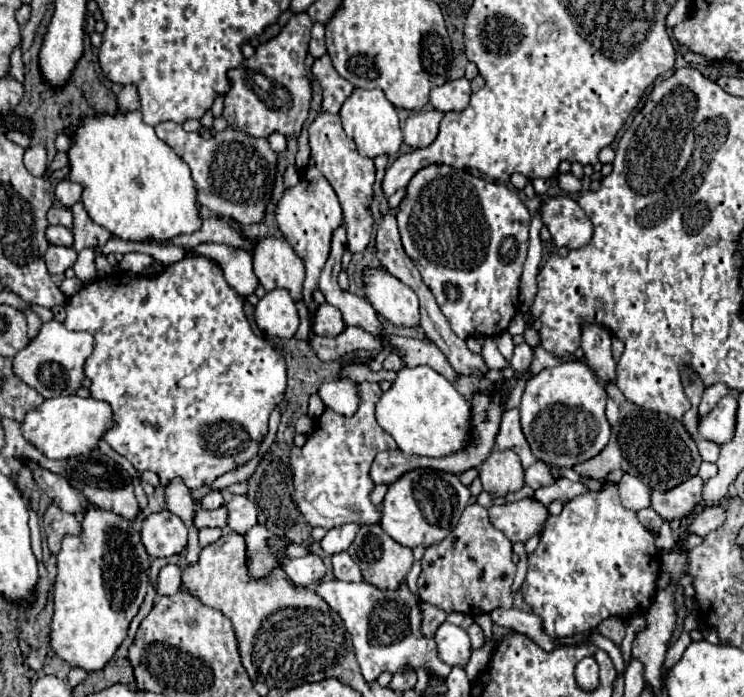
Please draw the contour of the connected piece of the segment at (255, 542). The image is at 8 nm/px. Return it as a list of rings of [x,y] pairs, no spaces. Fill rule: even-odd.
[[[255,525],[253,529],[249,529],[245,539],[247,539],[247,555],[249,555],[249,573],[251,577],[261,579],[279,565],[277,557],[285,555],[283,547],[287,543],[279,541],[263,525]]]

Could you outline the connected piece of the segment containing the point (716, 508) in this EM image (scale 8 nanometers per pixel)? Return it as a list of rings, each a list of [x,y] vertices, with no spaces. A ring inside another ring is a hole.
[[[713,505],[695,517],[693,525],[689,525],[689,531],[693,535],[705,537],[709,531],[723,525],[723,521],[725,521],[725,505]]]

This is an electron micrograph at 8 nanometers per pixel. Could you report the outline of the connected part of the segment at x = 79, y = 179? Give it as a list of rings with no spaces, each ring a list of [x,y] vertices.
[[[139,109],[83,115],[67,155],[71,169],[69,179],[83,187],[81,203],[93,221],[107,227],[113,237],[123,241],[153,239],[163,243],[181,233],[195,233],[201,227],[197,191],[187,163],[155,135],[155,129],[143,121]]]

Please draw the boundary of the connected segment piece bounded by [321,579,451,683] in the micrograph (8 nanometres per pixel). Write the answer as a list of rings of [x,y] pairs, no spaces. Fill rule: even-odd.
[[[333,579],[331,583],[321,583],[321,597],[345,621],[365,681],[375,681],[383,671],[403,673],[407,667],[427,667],[431,677],[441,679],[449,675],[451,667],[439,661],[435,641],[421,635],[421,611],[417,599],[411,595],[405,583],[399,589],[389,591],[377,589],[371,583],[345,583]]]

